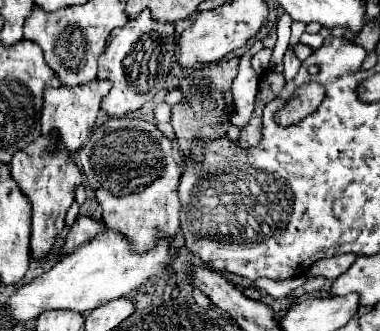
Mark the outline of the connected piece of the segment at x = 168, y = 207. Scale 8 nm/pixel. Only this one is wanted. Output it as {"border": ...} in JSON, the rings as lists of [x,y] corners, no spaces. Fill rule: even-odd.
{"border":[[[110,117],[92,131],[78,155],[82,171],[102,207],[104,223],[122,233],[134,253],[140,255],[154,249],[162,237],[158,233],[164,233],[170,241],[176,237],[180,225],[176,189],[182,169],[172,157],[172,141],[154,123],[132,117]]]}

